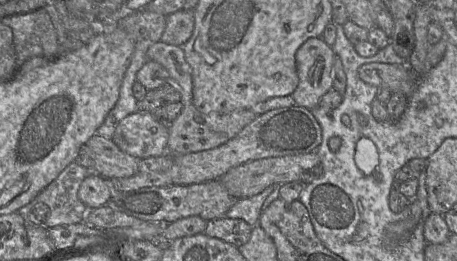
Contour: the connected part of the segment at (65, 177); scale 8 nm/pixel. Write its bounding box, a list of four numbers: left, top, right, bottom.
[17,161,92,229]

